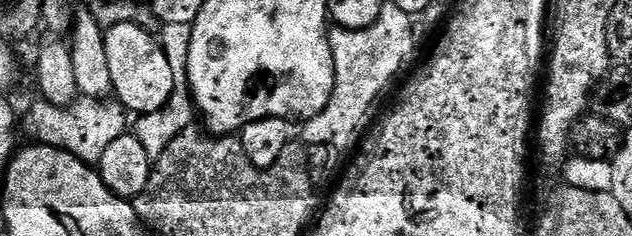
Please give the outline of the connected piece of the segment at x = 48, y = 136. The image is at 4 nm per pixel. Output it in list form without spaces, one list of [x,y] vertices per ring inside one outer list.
[[[42,98],[36,101],[27,112],[27,132],[32,136],[30,139],[36,144],[48,144],[65,150],[92,166],[98,165],[106,148],[112,142],[117,142],[117,138],[125,135],[129,128],[129,116],[124,107],[107,98],[78,98],[65,106],[53,105]]]

